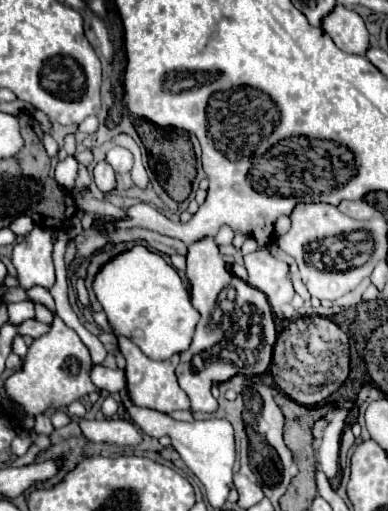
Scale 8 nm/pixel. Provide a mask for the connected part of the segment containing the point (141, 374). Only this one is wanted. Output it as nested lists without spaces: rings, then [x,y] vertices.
[[[118,336],[118,348],[120,348],[122,356],[126,358],[128,392],[130,392],[130,398],[134,404],[146,406],[146,408],[152,408],[152,410],[158,410],[164,414],[190,408],[190,400],[188,400],[186,392],[182,392],[182,388],[178,386],[178,380],[174,374],[174,370],[178,366],[178,354],[174,354],[168,360],[152,360],[126,336]]]

